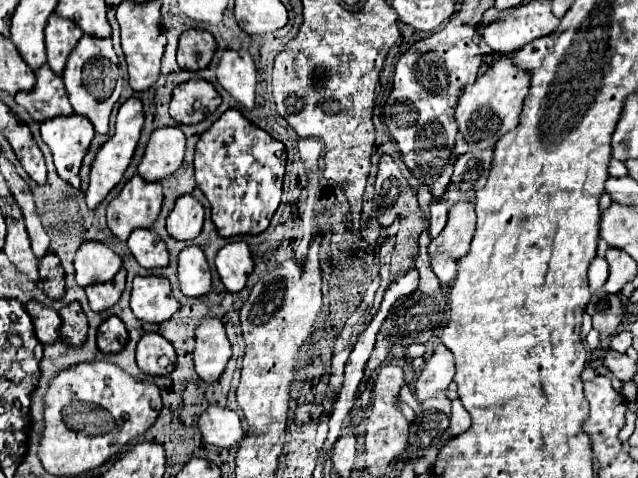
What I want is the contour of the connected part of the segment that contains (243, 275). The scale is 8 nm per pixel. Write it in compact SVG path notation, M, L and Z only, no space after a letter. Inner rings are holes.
M247 243L225 245L215 257L215 267L225 289L229 293L239 293L253 271L253 257Z

